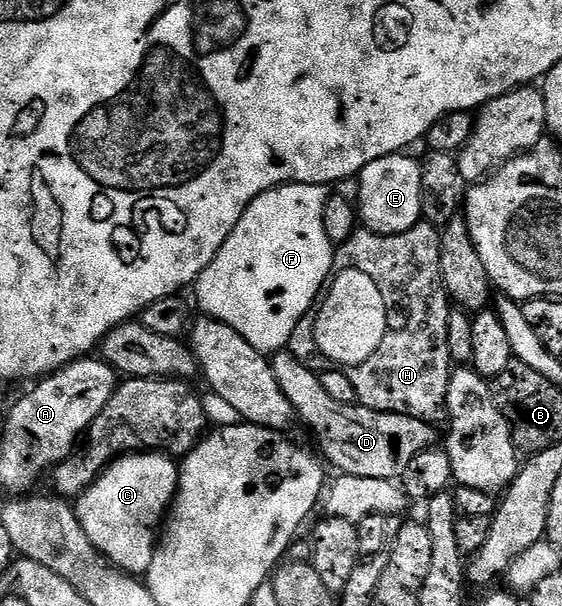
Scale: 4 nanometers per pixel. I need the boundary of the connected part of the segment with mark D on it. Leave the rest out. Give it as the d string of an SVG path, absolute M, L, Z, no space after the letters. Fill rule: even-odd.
M288 352L277 353L280 355L271 359L274 376L278 380L282 392L286 392L286 400L290 400L290 404L294 404L297 419L301 423L305 422L316 433L316 438L320 441L321 451L319 450L319 453L323 455L331 469L333 466L336 472L350 476L396 480L404 473L406 464L410 464L410 460L414 460L414 456L418 452L433 449L435 442L432 441L436 438L435 432L432 431L435 430L433 423L423 422L405 414L383 414L359 404L338 404L338 400L333 400L327 394L326 388L322 388L320 374L317 371L314 372L310 367L303 366L294 355L284 353Z

